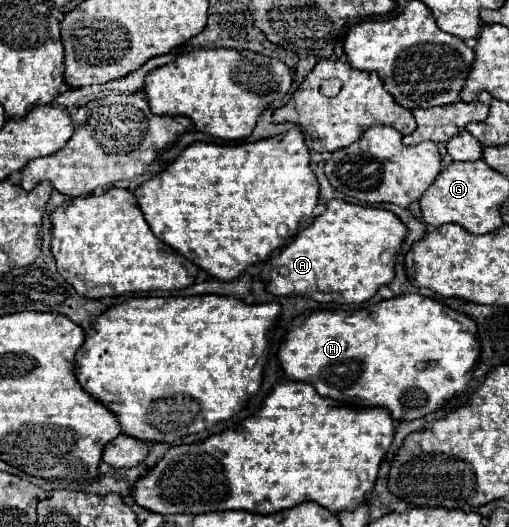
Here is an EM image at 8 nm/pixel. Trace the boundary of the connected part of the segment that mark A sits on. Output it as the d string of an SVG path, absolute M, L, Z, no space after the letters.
M329 201L323 215L315 217L293 243L289 243L277 257L271 257L261 271L261 281L271 295L303 295L319 303L363 303L371 299L381 285L389 285L395 277L395 259L407 237L407 225L391 211L377 207L363 207L345 201Z

